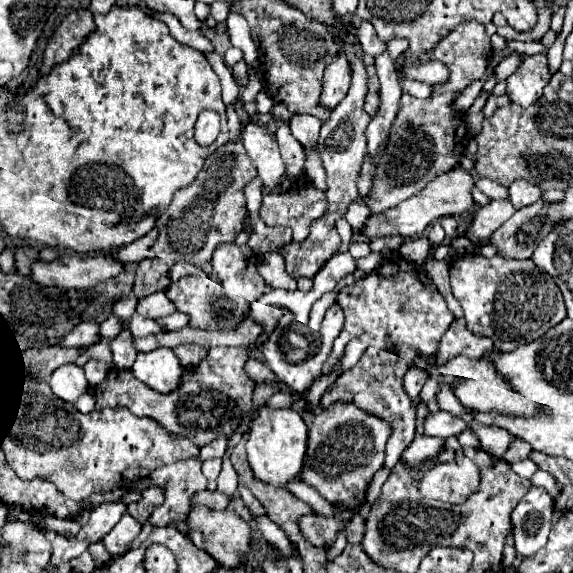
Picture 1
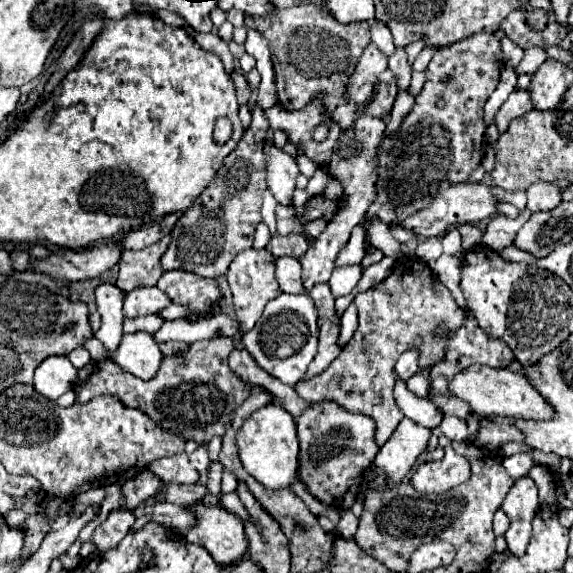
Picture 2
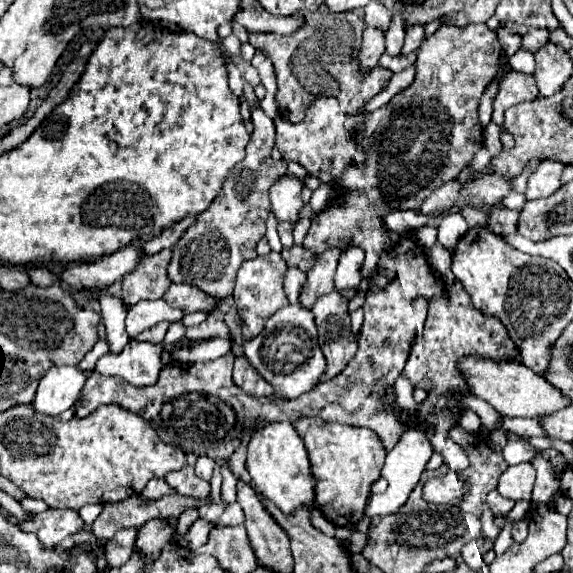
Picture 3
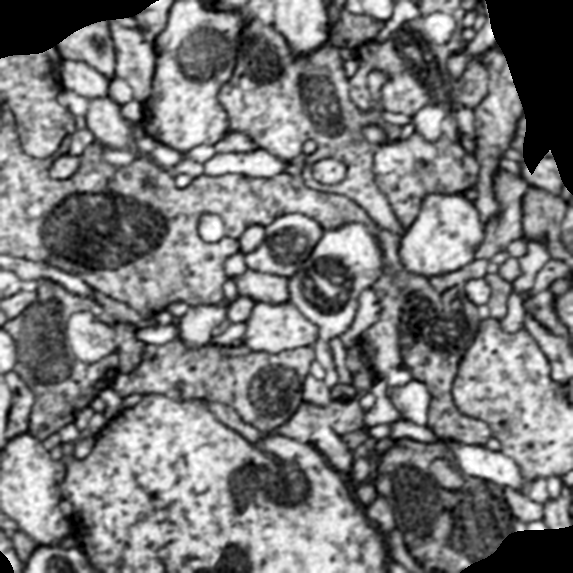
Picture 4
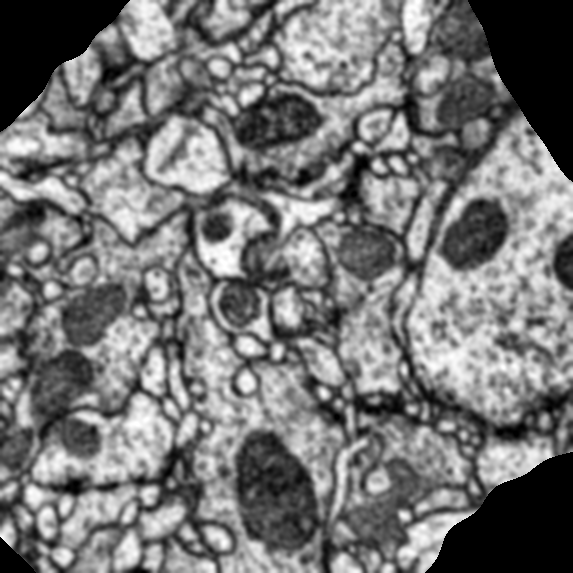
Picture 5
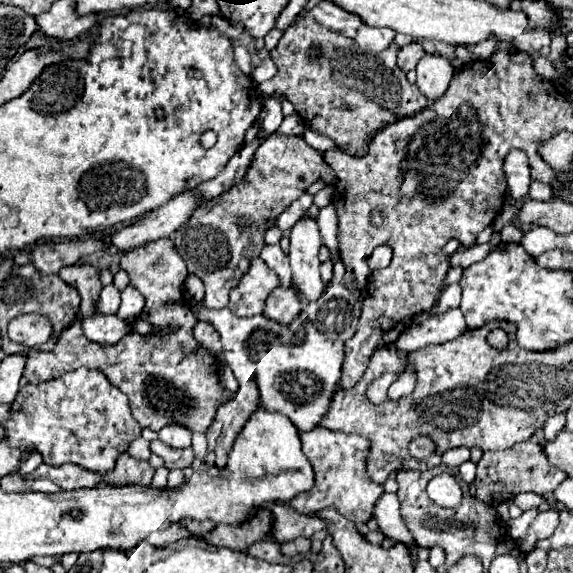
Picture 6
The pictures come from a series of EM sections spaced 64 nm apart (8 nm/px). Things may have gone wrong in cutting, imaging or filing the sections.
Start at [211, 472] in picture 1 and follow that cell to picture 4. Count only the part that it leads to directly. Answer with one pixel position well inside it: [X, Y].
[479, 290]

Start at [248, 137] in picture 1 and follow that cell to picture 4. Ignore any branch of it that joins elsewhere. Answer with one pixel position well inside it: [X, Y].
[195, 328]

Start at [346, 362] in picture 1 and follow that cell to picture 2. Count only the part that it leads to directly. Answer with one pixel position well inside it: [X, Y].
[349, 322]

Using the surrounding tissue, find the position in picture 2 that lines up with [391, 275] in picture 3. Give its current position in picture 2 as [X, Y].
[387, 262]

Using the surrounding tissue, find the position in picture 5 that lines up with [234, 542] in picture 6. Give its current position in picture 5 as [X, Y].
[150, 71]

